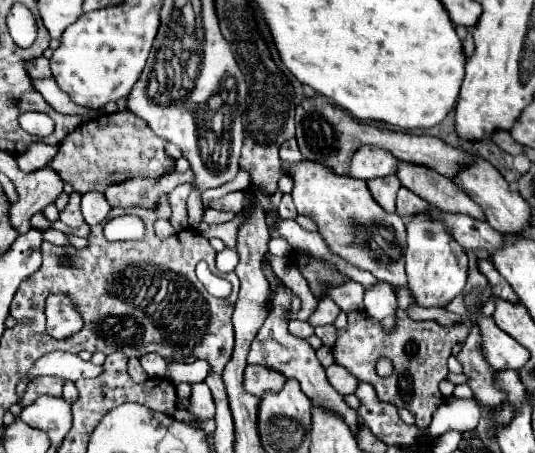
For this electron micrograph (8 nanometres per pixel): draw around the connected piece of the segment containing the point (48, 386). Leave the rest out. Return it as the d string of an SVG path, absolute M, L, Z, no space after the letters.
M36 376L36 378L32 378L26 386L26 390L24 390L22 406L32 404L32 400L36 400L36 396L42 396L42 394L60 396L62 394L62 384L64 384L64 380L56 378L56 376Z

